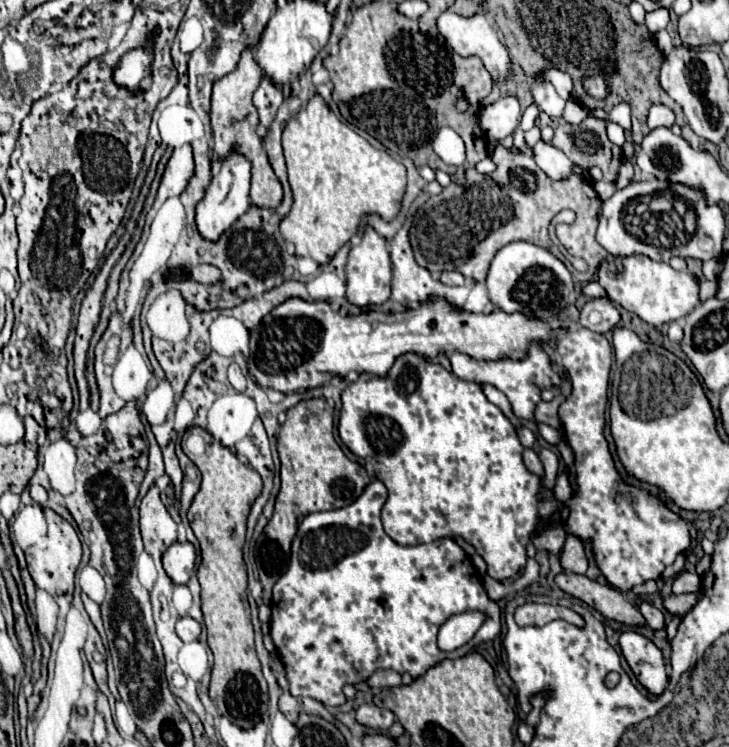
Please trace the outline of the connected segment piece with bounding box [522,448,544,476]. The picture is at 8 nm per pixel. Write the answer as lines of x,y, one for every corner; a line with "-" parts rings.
526,448
522,456
524,456
524,464
526,464
528,470
532,470
532,472
538,474
538,476
544,476
544,468
542,468
542,464
540,464
540,460
538,460
538,454
536,454
532,448

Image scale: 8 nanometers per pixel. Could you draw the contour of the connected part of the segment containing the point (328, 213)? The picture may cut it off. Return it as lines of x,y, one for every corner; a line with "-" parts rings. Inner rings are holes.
314,94
308,104
290,118
282,134
282,148
294,204
288,216
280,222
280,234
286,242
294,244
298,256
310,256
318,264
326,264
342,248
342,244
356,234
358,222
366,212
378,212
384,220
392,220
398,214
400,198
406,188
406,166
388,156
384,150
376,150
362,136
342,124
320,94

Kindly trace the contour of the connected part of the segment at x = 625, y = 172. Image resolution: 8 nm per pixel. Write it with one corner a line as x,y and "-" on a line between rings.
630,160
624,161
619,168
619,172
616,180
617,188
622,189
626,187
632,180
633,175
634,175
633,163

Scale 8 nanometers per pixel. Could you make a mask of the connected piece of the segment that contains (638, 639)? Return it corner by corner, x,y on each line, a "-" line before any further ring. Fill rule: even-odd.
628,630
620,636
620,650
636,674
638,682
652,694
662,694
668,684
668,674
664,678
664,658
662,652
642,634

